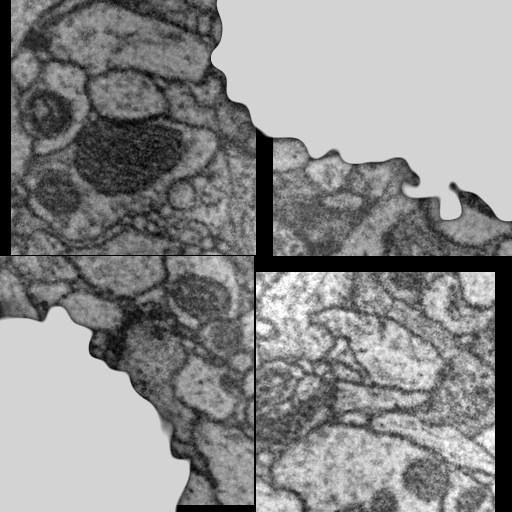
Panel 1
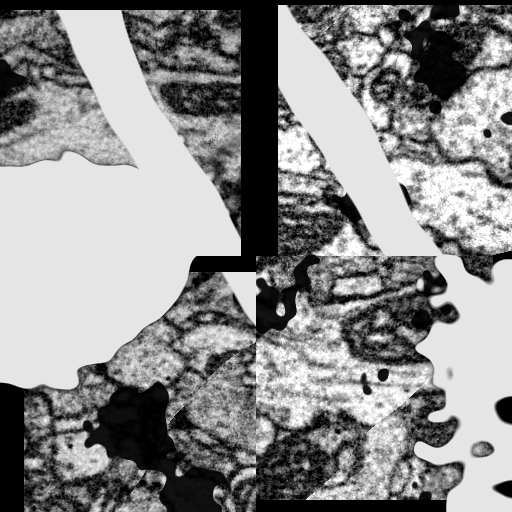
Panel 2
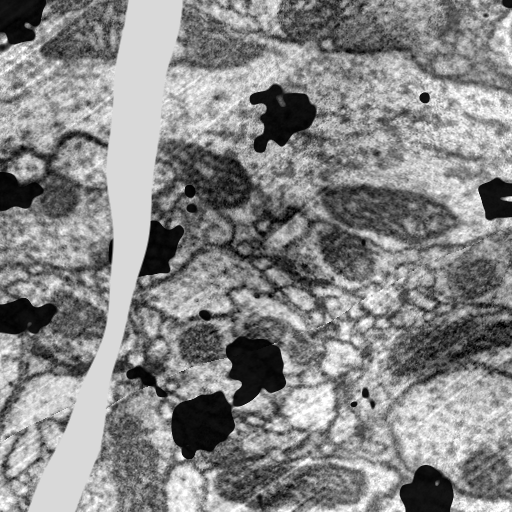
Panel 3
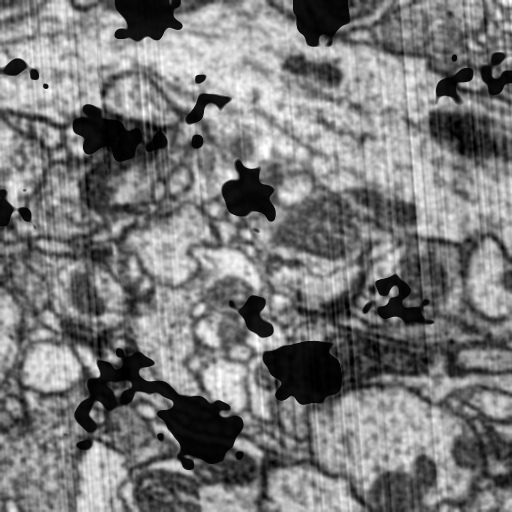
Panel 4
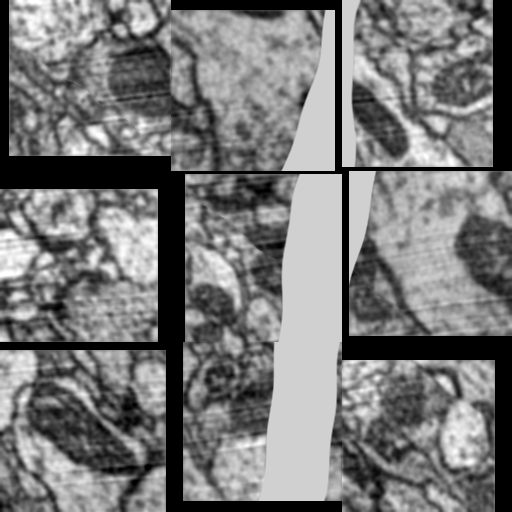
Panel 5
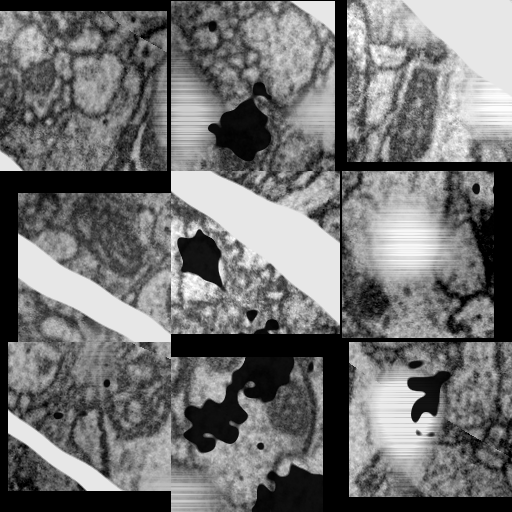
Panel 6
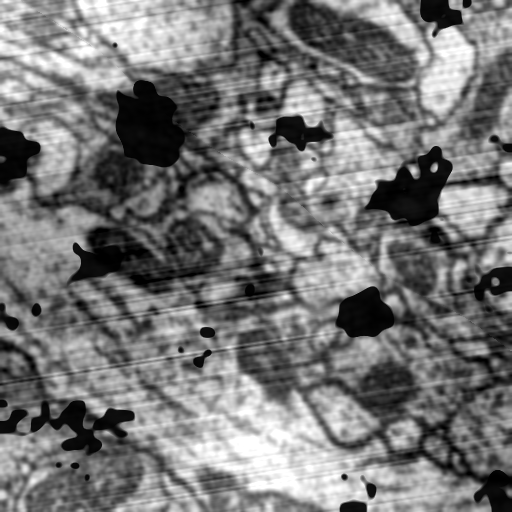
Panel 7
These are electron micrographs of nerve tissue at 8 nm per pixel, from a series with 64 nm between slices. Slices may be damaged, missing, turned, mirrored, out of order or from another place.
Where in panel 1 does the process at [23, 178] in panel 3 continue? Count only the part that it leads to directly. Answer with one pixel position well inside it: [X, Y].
[55, 112]

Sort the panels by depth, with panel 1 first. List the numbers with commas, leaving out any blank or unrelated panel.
1, 6, 2, 5, 4, 7, 3

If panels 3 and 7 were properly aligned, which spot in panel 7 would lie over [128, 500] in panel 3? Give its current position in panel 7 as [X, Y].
[496, 96]

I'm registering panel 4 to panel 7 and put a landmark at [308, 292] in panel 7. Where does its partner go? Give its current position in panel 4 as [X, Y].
[208, 219]

